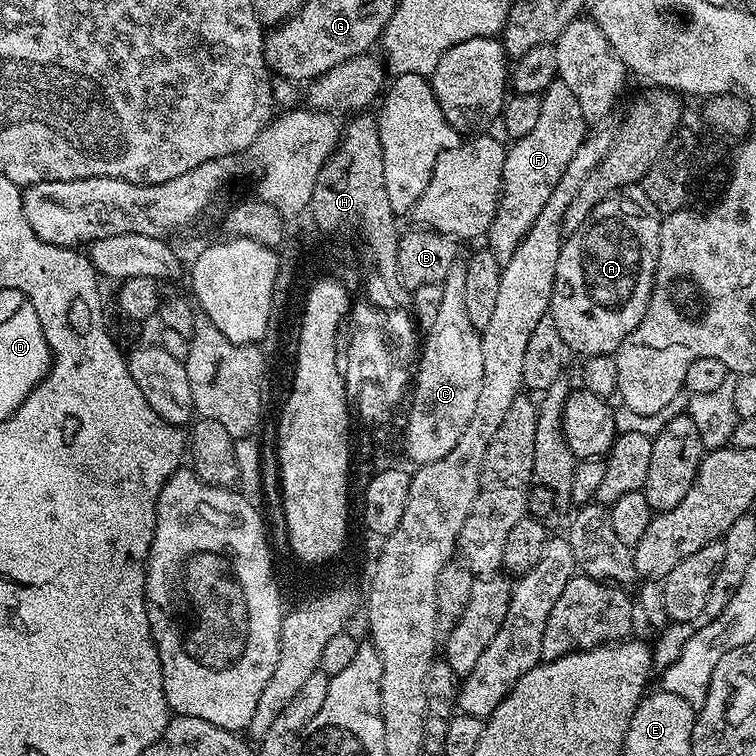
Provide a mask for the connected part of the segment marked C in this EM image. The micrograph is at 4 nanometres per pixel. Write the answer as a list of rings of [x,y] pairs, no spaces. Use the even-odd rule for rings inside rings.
[[[458,262],[444,280],[442,306],[434,326],[426,330],[424,349],[418,358],[424,361],[420,391],[416,391],[416,408],[409,414],[402,441],[403,454],[412,453],[424,464],[446,458],[450,450],[462,438],[462,430],[474,418],[474,406],[478,402],[478,390],[482,390],[482,342],[481,329],[474,327],[466,315],[466,270]]]

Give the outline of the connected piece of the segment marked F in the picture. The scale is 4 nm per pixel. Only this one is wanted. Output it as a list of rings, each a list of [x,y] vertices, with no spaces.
[[[558,78],[540,96],[542,111],[538,114],[538,122],[534,130],[526,134],[526,138],[515,141],[505,151],[502,166],[502,186],[498,210],[494,214],[494,222],[486,233],[487,247],[500,257],[508,260],[522,242],[522,238],[534,226],[534,218],[538,218],[542,206],[554,194],[554,186],[558,186],[558,178],[566,174],[566,166],[570,166],[570,158],[578,154],[578,146],[582,146],[585,136],[589,135],[590,125],[584,119],[582,106],[578,106],[578,98],[570,91],[570,86]]]

